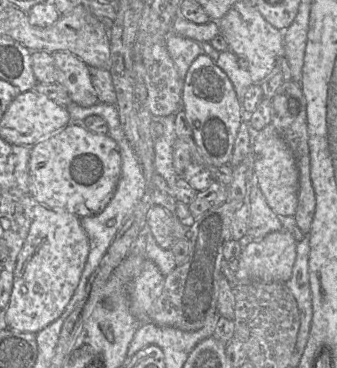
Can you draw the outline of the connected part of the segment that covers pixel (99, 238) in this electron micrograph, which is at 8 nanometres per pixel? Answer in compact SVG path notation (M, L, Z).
M98 101L98 103L92 106L83 107L75 103L70 103L66 106L66 109L70 114L72 121L71 123L82 123L83 120L89 115L101 116L108 125L107 135L109 135L117 143L121 155L121 176L109 203L100 213L93 216L80 218L81 226L87 234L90 244L90 251L81 275L81 279L87 279L88 281L90 276L99 266L101 259L107 252L116 234L127 221L133 209L144 197L146 193L146 181L136 154L127 140L127 137L120 124L119 112L116 105L106 104Z

